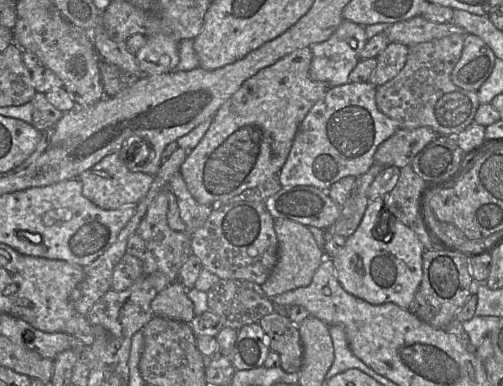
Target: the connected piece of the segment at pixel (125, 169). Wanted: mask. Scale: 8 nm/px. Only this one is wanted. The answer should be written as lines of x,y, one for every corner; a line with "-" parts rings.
124,150
102,158
91,168
82,172
77,178
82,183
82,194
85,198
104,210
120,209
137,205
147,194
154,176
144,172
131,170
123,161

